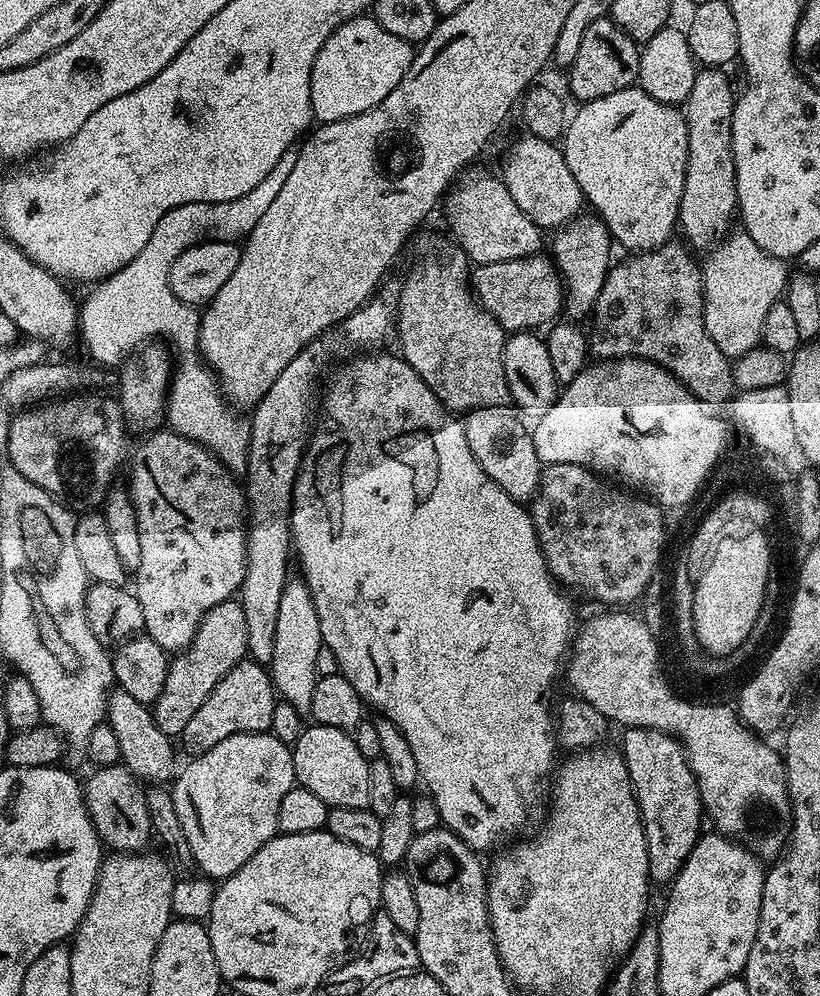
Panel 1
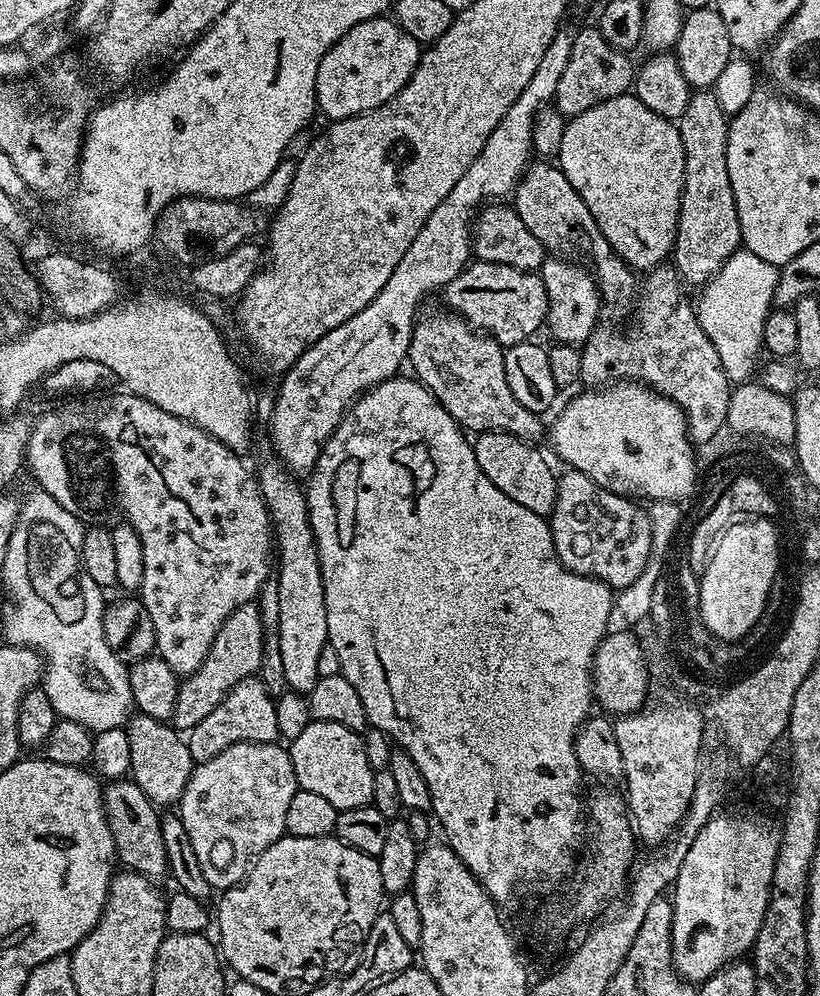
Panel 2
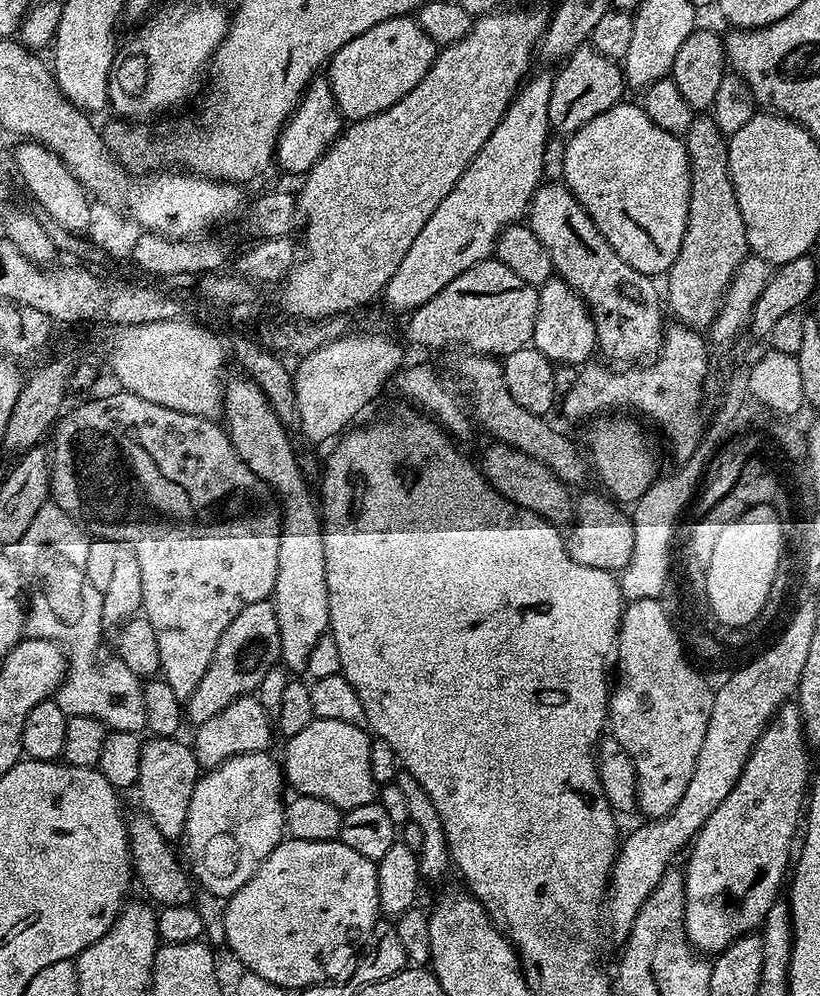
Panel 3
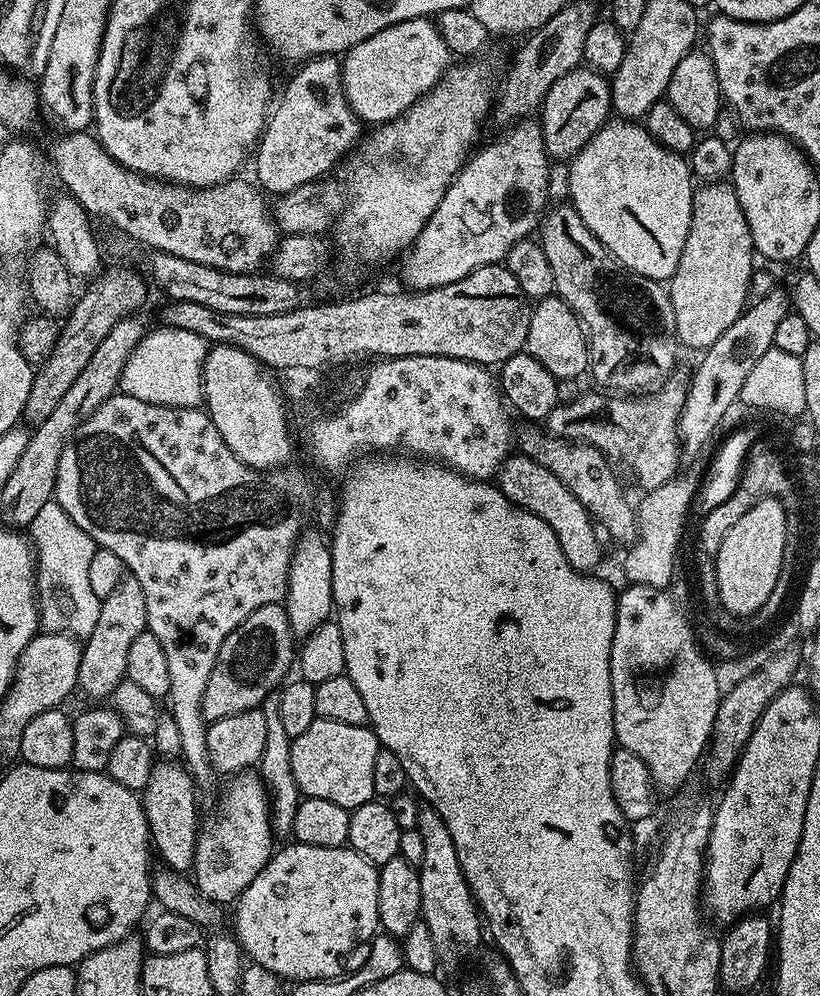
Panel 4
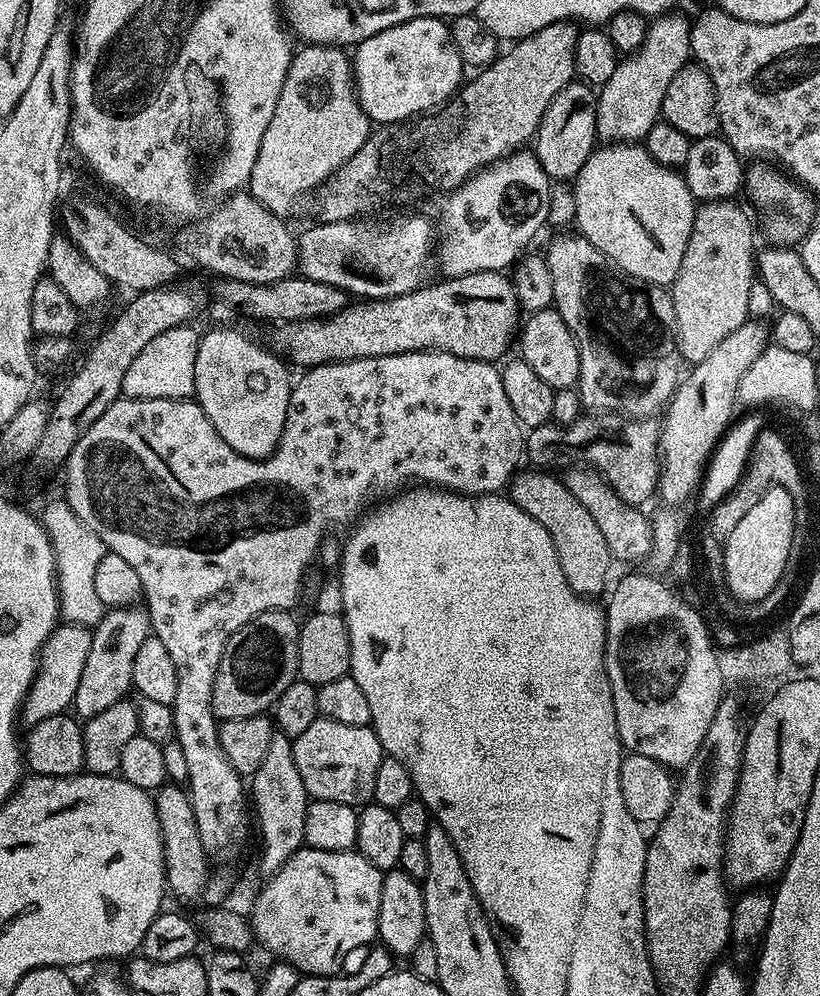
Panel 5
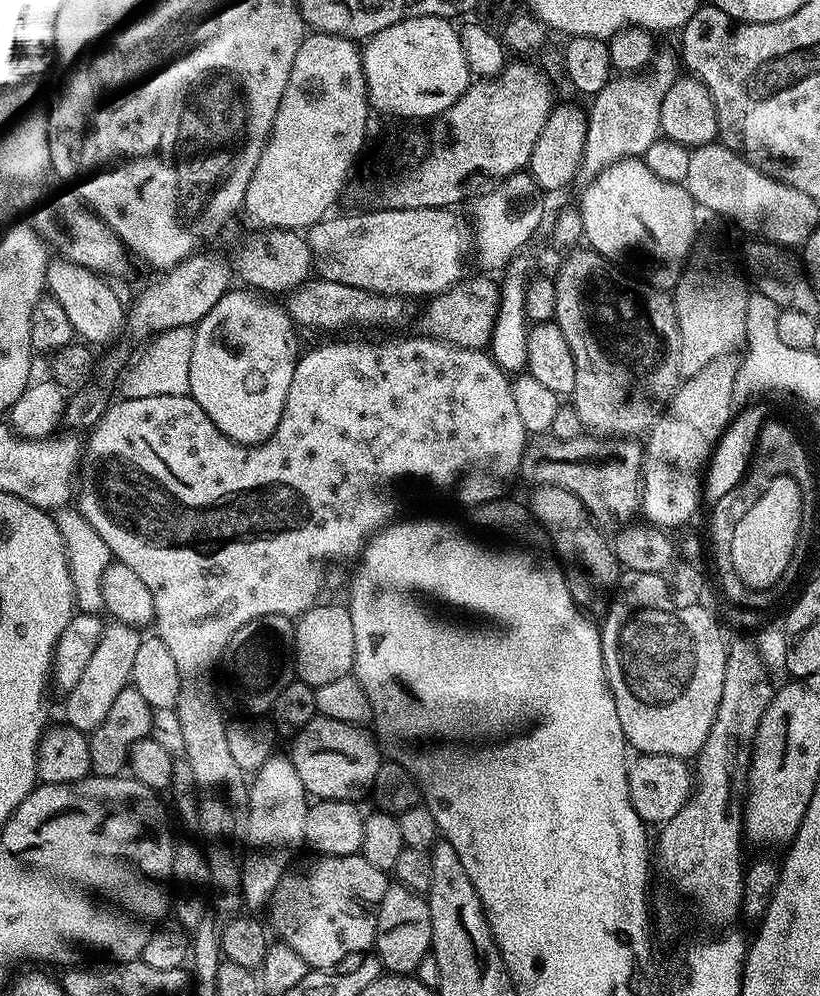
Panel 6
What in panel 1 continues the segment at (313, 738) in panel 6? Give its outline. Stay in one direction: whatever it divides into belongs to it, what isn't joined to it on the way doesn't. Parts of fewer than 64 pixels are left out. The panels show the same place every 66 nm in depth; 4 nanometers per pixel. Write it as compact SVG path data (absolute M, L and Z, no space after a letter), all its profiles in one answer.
M313 723L305 727L295 744L291 745L295 783L318 794L322 802L334 808L366 808L370 802L370 761L354 746L349 733L334 726Z

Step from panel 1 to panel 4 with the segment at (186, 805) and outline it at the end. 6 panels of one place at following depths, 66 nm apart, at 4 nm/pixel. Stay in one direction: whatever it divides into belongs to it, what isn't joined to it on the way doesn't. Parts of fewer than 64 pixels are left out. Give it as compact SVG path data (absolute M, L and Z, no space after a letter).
M254 772L237 773L229 780L215 818L207 819L197 833L192 871L199 892L221 906L239 899L246 886L268 864L276 842L272 831L271 801L263 780Z

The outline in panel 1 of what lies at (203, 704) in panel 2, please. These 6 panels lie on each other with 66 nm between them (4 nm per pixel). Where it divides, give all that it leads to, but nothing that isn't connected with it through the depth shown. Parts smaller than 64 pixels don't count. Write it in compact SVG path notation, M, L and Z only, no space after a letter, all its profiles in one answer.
M239 599L218 602L200 617L200 625L191 644L169 663L166 682L158 694L156 703L151 705L152 718L162 734L173 738L183 737L186 722L194 718L198 706L206 700L230 669L248 656L248 635L246 634L246 614Z

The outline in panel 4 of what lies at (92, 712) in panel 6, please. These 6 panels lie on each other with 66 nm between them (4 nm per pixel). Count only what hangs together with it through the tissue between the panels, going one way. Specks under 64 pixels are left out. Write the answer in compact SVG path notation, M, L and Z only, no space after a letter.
M131 574L125 575L118 582L118 586L114 586L114 590L109 596L103 597L98 610L98 622L94 622L94 630L83 641L82 662L78 666L78 688L82 693L93 696L93 701L100 702L103 698L111 697L112 691L126 679L128 663L127 655L130 654L130 645L134 642L134 638L138 638L138 634L144 632L148 627L148 615L146 614L146 594L142 594L142 586L138 582L138 578Z

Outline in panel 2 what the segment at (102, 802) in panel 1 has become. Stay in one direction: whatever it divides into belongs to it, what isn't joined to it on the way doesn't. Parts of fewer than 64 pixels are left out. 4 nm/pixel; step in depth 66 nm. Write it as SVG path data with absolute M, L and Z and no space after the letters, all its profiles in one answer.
M130 778L111 781L103 789L104 813L110 826L110 834L114 838L116 859L125 869L141 872L153 882L169 875L166 846L163 845L161 813L157 805L152 804L146 794Z

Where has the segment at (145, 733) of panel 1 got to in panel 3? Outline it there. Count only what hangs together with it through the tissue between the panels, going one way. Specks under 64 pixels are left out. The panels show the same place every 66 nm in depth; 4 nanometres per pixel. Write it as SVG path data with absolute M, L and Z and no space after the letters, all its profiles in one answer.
M148 738L143 741L134 792L140 795L143 815L152 819L169 842L176 842L185 835L187 808L201 772L195 752L180 738Z

